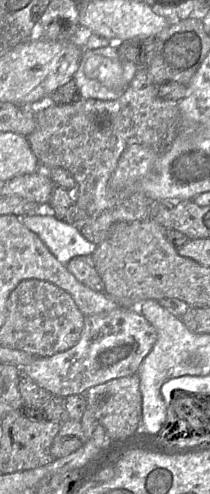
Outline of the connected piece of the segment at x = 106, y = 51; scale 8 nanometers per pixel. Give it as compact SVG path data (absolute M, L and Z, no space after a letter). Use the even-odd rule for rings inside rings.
M108 46L83 52L81 63L73 78L81 98L110 101L124 94L136 72L135 63L124 58L118 48Z

